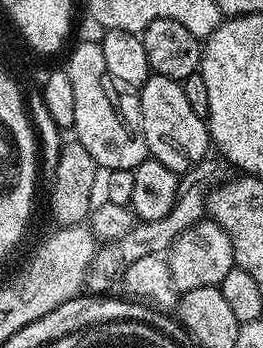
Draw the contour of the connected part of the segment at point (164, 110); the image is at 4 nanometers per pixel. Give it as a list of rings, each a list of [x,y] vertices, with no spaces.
[[[150,74],[140,87],[143,137],[152,158],[163,161],[167,169],[178,173],[193,170],[211,151],[211,140],[206,120],[191,110],[191,104],[184,95],[181,83],[162,75]]]

